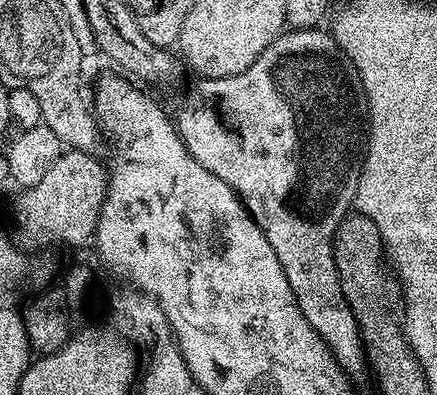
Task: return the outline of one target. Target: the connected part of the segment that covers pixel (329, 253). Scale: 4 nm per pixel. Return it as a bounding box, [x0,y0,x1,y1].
[173,27,369,379]

